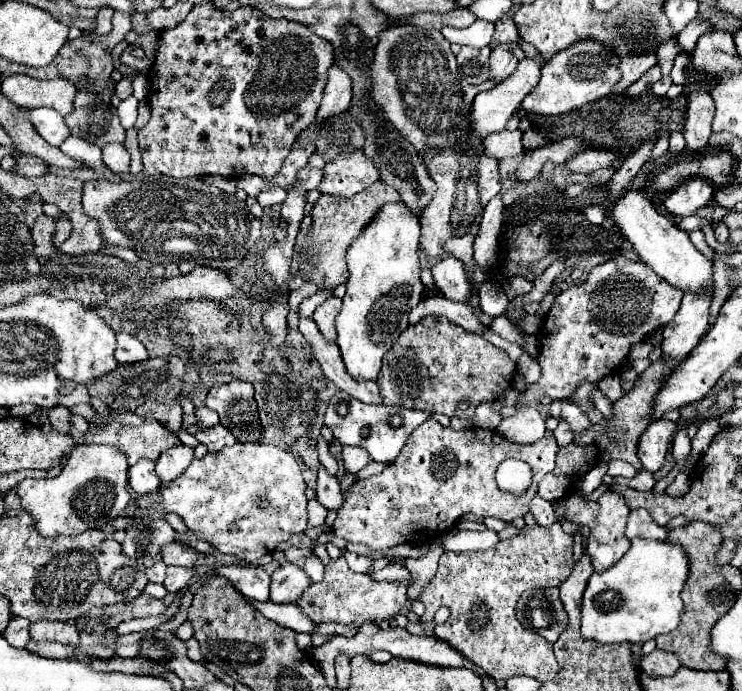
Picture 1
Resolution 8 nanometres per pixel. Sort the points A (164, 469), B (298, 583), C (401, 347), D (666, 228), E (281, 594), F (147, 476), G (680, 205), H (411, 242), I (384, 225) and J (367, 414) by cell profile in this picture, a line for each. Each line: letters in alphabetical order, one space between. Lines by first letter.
A
B E
C
D
F
G
H I
J

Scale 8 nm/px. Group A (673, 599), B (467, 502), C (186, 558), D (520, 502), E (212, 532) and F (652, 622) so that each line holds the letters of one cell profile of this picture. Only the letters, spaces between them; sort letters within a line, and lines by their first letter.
A F
B D
C
E

